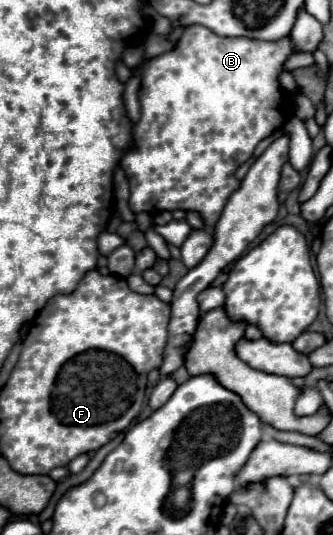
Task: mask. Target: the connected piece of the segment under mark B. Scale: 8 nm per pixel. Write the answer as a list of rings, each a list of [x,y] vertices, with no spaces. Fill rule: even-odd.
[[[186,27],[176,49],[148,61],[142,71],[138,89],[140,119],[132,127],[132,145],[120,159],[130,185],[130,209],[134,213],[148,211],[200,211],[208,227],[220,219],[228,197],[240,187],[234,171],[252,157],[256,145],[278,129],[290,115],[290,101],[282,97],[278,73],[282,63],[292,55],[288,37],[280,41],[260,41],[246,37],[220,37],[208,27]],[[248,127],[254,131],[248,133]]]

